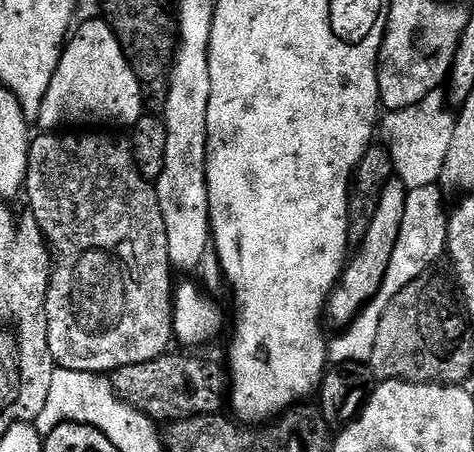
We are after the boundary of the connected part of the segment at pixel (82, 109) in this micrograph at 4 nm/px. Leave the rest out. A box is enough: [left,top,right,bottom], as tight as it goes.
[37,20,144,132]

